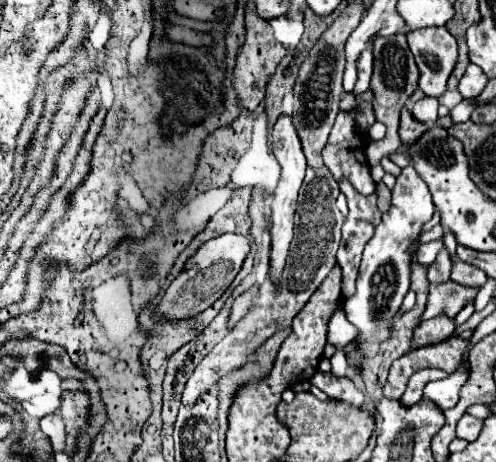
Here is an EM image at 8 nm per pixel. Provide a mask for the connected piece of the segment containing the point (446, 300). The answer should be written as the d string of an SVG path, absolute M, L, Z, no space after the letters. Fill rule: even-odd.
M444 281L444 283L430 283L430 293L428 293L428 303L426 311L422 313L422 321L432 319L434 315L450 315L452 319L464 309L468 303L474 301L478 293L478 287L462 287L460 283L454 281Z

